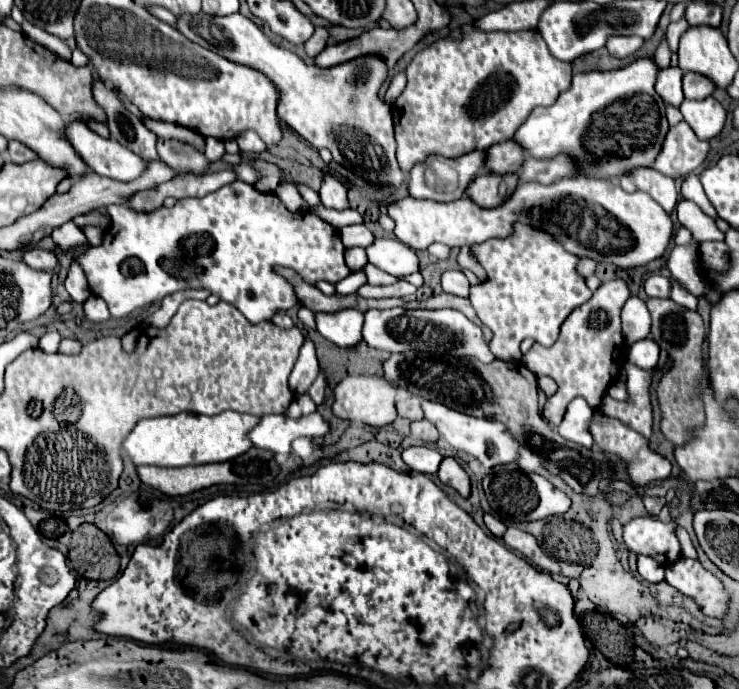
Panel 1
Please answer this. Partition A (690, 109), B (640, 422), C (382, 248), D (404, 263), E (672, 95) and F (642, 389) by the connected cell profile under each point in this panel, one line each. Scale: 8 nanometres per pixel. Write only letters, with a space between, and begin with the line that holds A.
A
B F
C D
E

